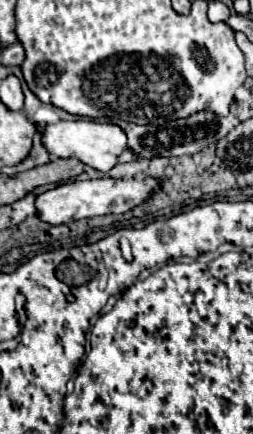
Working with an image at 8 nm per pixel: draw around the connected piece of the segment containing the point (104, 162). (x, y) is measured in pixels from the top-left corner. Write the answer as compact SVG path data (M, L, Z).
M75 119L75 121L57 121L53 125L47 125L41 143L45 145L47 153L51 157L75 157L83 165L93 167L97 171L109 171L111 167L117 165L117 157L121 151L127 149L127 137L125 133L113 125L113 123L95 123L89 119Z

